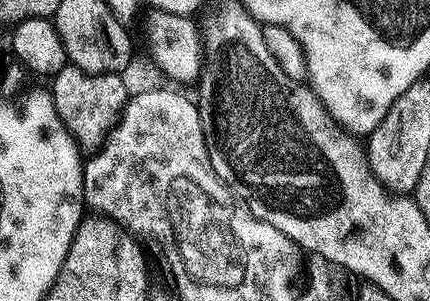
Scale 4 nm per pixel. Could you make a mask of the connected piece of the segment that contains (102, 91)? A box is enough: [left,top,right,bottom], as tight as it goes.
[48,65,128,153]

